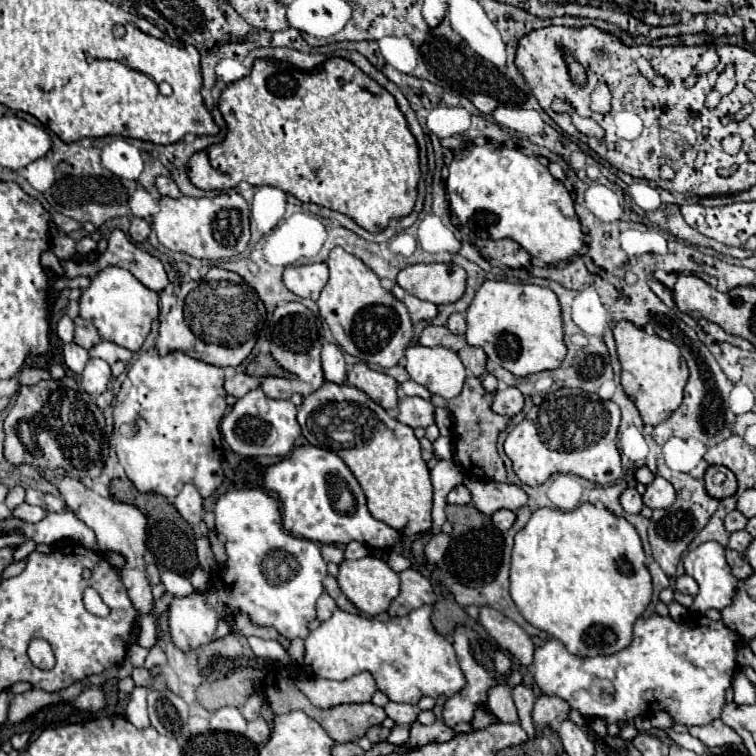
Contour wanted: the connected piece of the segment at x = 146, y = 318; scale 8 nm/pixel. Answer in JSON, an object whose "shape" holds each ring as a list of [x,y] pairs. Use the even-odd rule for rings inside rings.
{"shape":[[[104,267],[90,283],[88,289],[82,291],[80,297],[80,317],[94,323],[100,337],[112,341],[132,353],[136,353],[144,339],[150,333],[152,321],[158,319],[158,293],[148,291],[128,269],[120,267]]]}

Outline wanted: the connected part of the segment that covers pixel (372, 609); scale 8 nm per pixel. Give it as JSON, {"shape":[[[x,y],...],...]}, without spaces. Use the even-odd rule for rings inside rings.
{"shape":[[[364,557],[364,559],[356,559],[356,561],[348,561],[344,559],[340,563],[340,573],[338,573],[338,585],[342,589],[342,593],[366,615],[378,615],[384,613],[390,603],[396,599],[396,595],[400,593],[400,579],[398,573],[392,571],[382,559],[378,557]]]}

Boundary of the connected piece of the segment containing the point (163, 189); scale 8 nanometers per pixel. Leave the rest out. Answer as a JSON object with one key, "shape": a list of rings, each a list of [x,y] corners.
{"shape":[[[158,177],[156,179],[156,187],[160,191],[160,195],[168,195],[168,197],[180,197],[180,191],[176,187],[176,183],[170,177]]]}

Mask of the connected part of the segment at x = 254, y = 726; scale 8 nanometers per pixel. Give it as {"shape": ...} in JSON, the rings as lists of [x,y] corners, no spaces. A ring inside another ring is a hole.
{"shape":[[[258,717],[258,719],[254,719],[254,721],[248,723],[248,729],[246,729],[244,735],[246,735],[248,739],[252,739],[256,745],[260,745],[260,743],[268,741],[268,737],[270,737],[270,727],[266,725],[266,721],[264,721],[262,717]]]}

